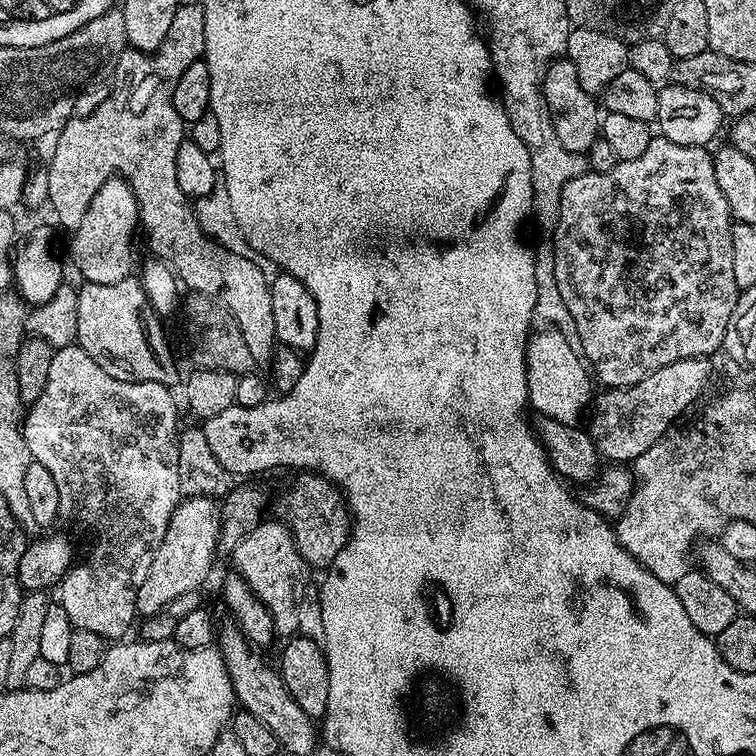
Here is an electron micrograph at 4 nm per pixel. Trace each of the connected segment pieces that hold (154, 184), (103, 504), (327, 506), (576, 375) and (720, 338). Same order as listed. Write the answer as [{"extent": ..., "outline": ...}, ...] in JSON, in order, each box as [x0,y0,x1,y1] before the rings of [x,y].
[{"extent":[46,3,278,365],"outline":[[[181,3],[174,14],[174,22],[170,22],[170,30],[166,30],[166,38],[155,52],[149,54],[125,50],[120,55],[108,97],[89,116],[77,115],[65,122],[55,137],[57,140],[52,148],[52,161],[46,165],[47,203],[52,204],[57,222],[68,228],[67,230],[74,230],[82,222],[89,202],[101,186],[113,178],[127,180],[136,195],[136,204],[140,207],[139,223],[148,227],[148,248],[152,251],[151,255],[170,264],[177,281],[185,289],[188,287],[189,293],[201,292],[203,296],[217,300],[232,315],[234,322],[238,322],[238,330],[242,330],[242,339],[246,341],[246,346],[250,346],[253,361],[257,365],[267,365],[278,347],[274,330],[274,302],[270,302],[272,285],[269,273],[258,267],[255,259],[242,258],[242,254],[234,254],[226,250],[226,246],[209,238],[198,226],[190,197],[182,194],[178,187],[178,146],[182,146],[186,138],[186,125],[182,118],[178,118],[178,110],[174,110],[174,86],[178,86],[182,70],[203,57],[205,26],[203,3]]]},{"extent":[24,344,182,642],"outline":[[[71,344],[65,348],[58,348],[53,351],[52,361],[50,362],[50,375],[46,378],[46,390],[42,390],[38,402],[34,402],[27,409],[24,417],[24,437],[26,446],[30,446],[30,454],[35,463],[46,466],[50,474],[54,474],[54,482],[58,485],[58,506],[60,507],[60,520],[63,523],[77,524],[84,532],[92,532],[96,540],[100,540],[92,548],[92,553],[84,561],[73,563],[64,579],[58,585],[58,603],[64,607],[66,614],[70,618],[73,629],[89,631],[98,634],[107,642],[116,642],[128,632],[128,627],[137,619],[136,599],[138,598],[138,586],[142,586],[142,581],[150,570],[150,562],[154,562],[154,554],[166,538],[166,526],[170,526],[170,518],[174,510],[180,505],[182,493],[180,491],[180,479],[178,478],[178,446],[176,437],[176,400],[172,397],[173,389],[167,384],[158,382],[122,382],[118,378],[110,378],[86,350],[82,350],[79,344]]]},{"extent":[275,471,352,570],"outline":[[[301,471],[292,480],[292,485],[280,496],[280,505],[275,515],[292,532],[301,558],[309,569],[327,570],[342,546],[352,535],[352,513],[349,512],[343,492],[332,481],[315,472]]]},{"extent":[524,328,594,425],"outline":[[[544,328],[541,332],[533,331],[524,349],[526,382],[528,398],[533,409],[536,407],[543,417],[550,416],[563,424],[579,425],[594,399],[594,376],[586,367],[577,345],[569,340],[556,328]]]},{"extent":[552,135,741,388],"outline":[[[653,135],[650,146],[646,146],[646,151],[633,160],[621,160],[616,163],[614,170],[606,170],[605,172],[594,172],[584,170],[581,176],[576,174],[569,175],[567,182],[560,187],[560,213],[556,219],[552,232],[552,256],[556,261],[552,264],[552,276],[556,279],[556,292],[560,295],[560,300],[564,303],[564,308],[568,311],[568,316],[572,319],[572,324],[576,327],[575,339],[578,341],[579,351],[582,353],[583,359],[586,361],[587,367],[594,373],[597,381],[601,380],[604,388],[625,388],[632,386],[634,382],[642,382],[642,378],[646,378],[646,374],[650,374],[654,370],[662,370],[662,366],[670,366],[670,362],[678,362],[679,360],[695,360],[697,358],[711,357],[711,352],[719,353],[724,346],[724,335],[726,334],[726,326],[730,322],[730,314],[734,314],[734,306],[736,299],[740,297],[741,288],[734,282],[734,250],[730,246],[730,238],[732,237],[733,218],[730,206],[726,202],[726,194],[722,194],[722,190],[718,186],[718,182],[714,176],[714,162],[712,161],[713,153],[707,147],[701,146],[678,146],[678,142],[670,142],[662,135]]]}]

